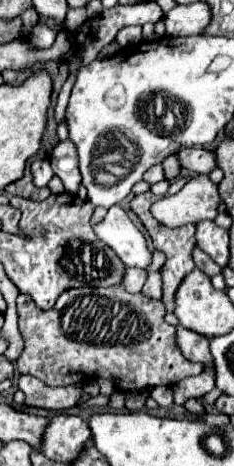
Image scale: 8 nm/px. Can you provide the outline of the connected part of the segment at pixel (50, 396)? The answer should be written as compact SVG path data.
M21 376L19 390L25 394L25 404L35 406L35 408L47 408L47 410L71 408L77 404L77 400L83 392L77 386L47 388L41 380L37 380L33 376Z

